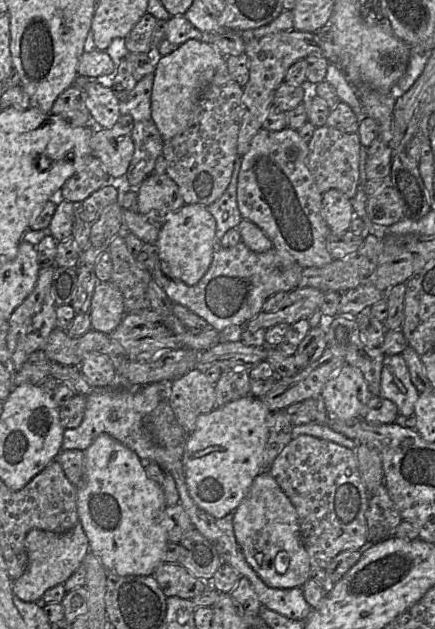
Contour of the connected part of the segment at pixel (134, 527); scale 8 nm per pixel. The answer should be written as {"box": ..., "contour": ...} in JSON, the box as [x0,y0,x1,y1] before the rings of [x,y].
{"box":[77,433,169,576],"contour":[[[107,433],[100,434],[85,450],[84,456],[83,480],[81,485],[77,487],[77,512],[79,516],[79,522],[82,524],[89,540],[89,550],[99,558],[108,572],[113,572],[120,576],[153,575],[157,567],[163,563],[163,553],[165,551],[166,545],[169,542],[167,531],[165,529],[165,509],[167,504],[165,502],[162,488],[157,482],[153,481],[147,476],[145,463],[139,458],[139,456]]]}

